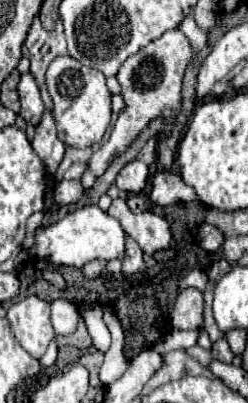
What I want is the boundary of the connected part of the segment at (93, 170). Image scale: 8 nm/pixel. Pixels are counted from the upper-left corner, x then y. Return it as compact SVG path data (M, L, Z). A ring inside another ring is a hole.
M170 30L164 32L158 40L150 42L146 48L142 48L138 54L130 56L126 64L122 64L118 72L118 82L122 86L122 98L126 102L126 108L118 114L118 120L112 130L112 138L96 150L88 164L86 172L82 174L80 182L84 188L92 188L96 178L106 172L110 166L110 160L114 160L118 154L122 154L130 142L140 134L140 130L154 118L164 116L164 118L174 118L180 112L180 88L182 88L182 76L192 60L192 46L188 38L180 30Z

